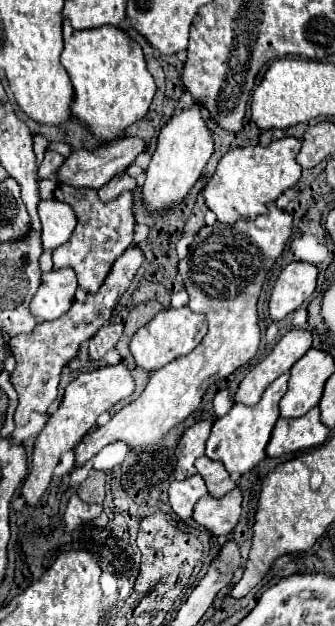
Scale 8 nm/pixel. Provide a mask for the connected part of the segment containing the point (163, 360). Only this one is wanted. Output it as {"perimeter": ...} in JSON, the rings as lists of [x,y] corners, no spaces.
{"perimeter":[[[180,307],[180,309],[162,309],[150,323],[146,323],[142,329],[138,329],[138,333],[134,335],[132,343],[130,343],[130,351],[136,359],[136,365],[146,371],[158,371],[164,365],[168,365],[170,361],[174,361],[176,357],[184,357],[188,355],[200,341],[202,337],[208,333],[208,323],[204,321],[204,315],[190,311],[188,307]]]}

